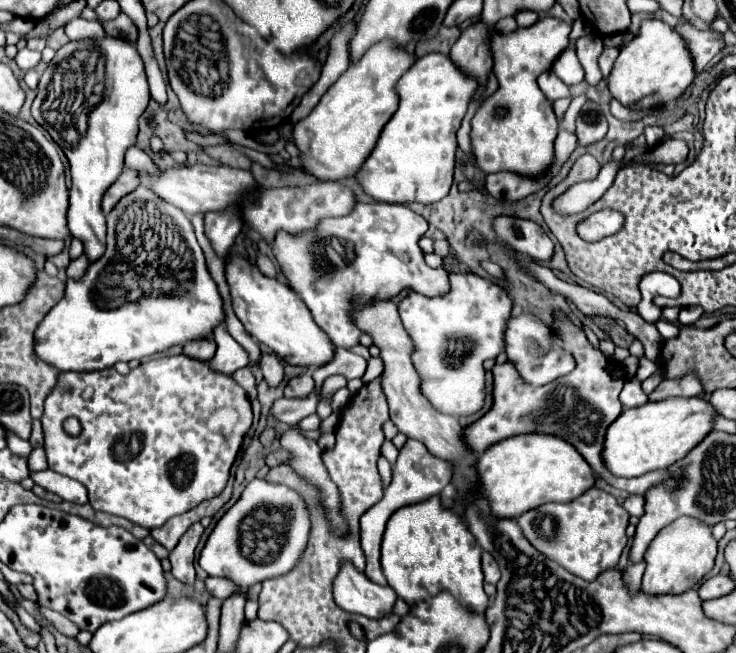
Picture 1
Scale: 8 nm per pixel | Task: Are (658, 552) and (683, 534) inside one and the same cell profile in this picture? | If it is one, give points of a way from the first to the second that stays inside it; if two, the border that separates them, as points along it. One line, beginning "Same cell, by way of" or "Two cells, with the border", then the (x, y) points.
Same cell, by way of (669, 540)

